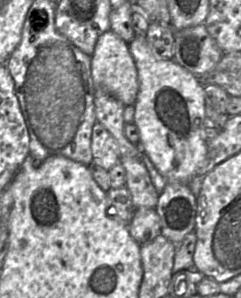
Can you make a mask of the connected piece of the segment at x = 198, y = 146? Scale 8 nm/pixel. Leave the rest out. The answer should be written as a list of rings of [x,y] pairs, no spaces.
[[[136,35],[128,46],[138,73],[139,90],[134,103],[134,123],[139,131],[139,145],[167,182],[179,181],[187,184],[193,176],[199,174],[208,154],[205,139],[208,118],[205,112],[204,86],[197,76],[188,72],[173,59],[160,57],[148,43],[146,35]]]

